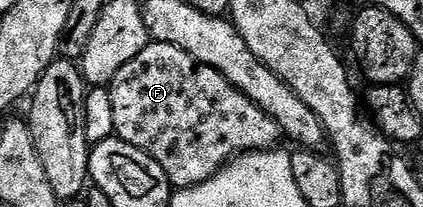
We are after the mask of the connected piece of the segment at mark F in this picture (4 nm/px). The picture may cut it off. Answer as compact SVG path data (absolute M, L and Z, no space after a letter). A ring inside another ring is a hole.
M148 42L145 49L141 49L141 53L137 53L137 57L133 57L133 61L126 63L120 71L115 74L115 78L109 84L109 90L112 97L113 105L113 125L115 126L114 134L118 138L123 139L129 145L133 145L137 149L141 149L149 157L153 157L153 161L157 161L157 165L161 165L161 169L165 169L165 177L171 183L172 188L182 189L185 187L195 187L199 183L203 183L209 177L213 177L226 163L231 162L237 155L246 155L249 151L269 151L276 146L275 143L281 139L281 132L277 121L273 121L273 117L269 117L258 105L249 97L245 97L243 91L238 91L236 87L228 81L221 73L217 73L217 69L206 67L204 63L198 63L189 53L185 53L185 49L177 49L177 45L165 45L164 43Z

